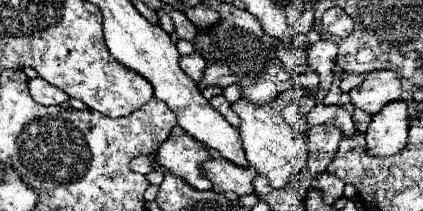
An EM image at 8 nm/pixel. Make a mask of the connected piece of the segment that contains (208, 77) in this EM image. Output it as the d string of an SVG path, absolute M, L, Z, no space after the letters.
M213 63L213 65L209 65L209 67L205 69L205 73L203 73L201 81L197 83L197 87L199 87L199 89L207 89L207 87L213 87L213 85L215 85L215 87L225 89L225 87L229 87L233 81L235 81L235 75L229 73L227 65Z

